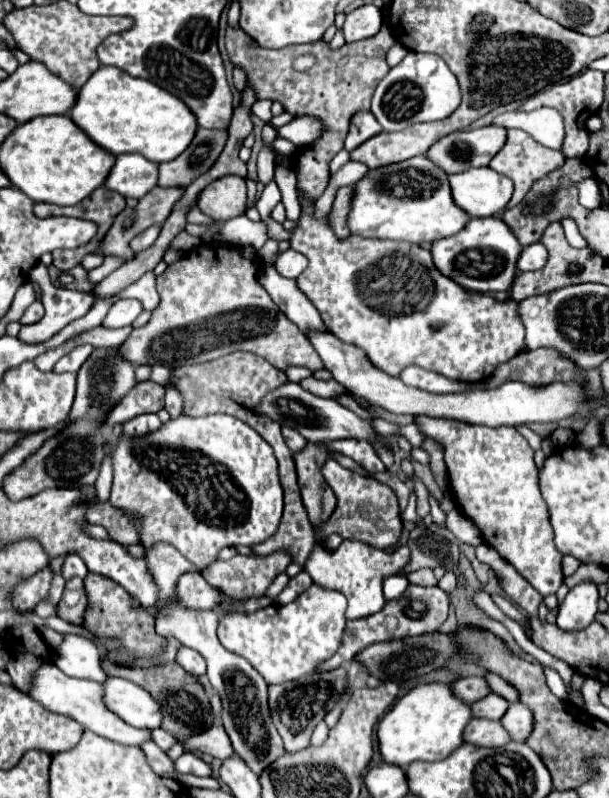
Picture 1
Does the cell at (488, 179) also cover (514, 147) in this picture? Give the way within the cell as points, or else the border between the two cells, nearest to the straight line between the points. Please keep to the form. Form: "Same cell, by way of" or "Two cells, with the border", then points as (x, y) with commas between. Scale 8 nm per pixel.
Two cells, with the border (488, 167), (504, 174), (513, 181), (514, 192), (508, 206), (504, 210)

